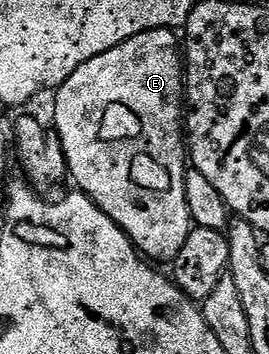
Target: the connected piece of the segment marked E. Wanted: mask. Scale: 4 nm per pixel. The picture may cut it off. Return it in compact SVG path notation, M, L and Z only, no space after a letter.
M174 29L141 32L125 40L125 44L117 44L117 48L109 48L109 52L101 52L101 56L93 56L93 60L81 64L81 68L77 68L77 72L73 72L73 76L69 76L69 80L65 80L65 84L61 84L53 94L55 98L53 127L59 134L64 148L70 181L75 181L79 185L76 187L82 193L88 194L97 204L97 208L101 208L101 212L105 212L109 220L113 220L129 235L136 250L155 264L174 263L181 248L185 248L185 240L193 229L189 204L185 200L185 176L189 169L189 154L185 149L185 58L181 53L180 35L178 38L175 34L178 33Z

